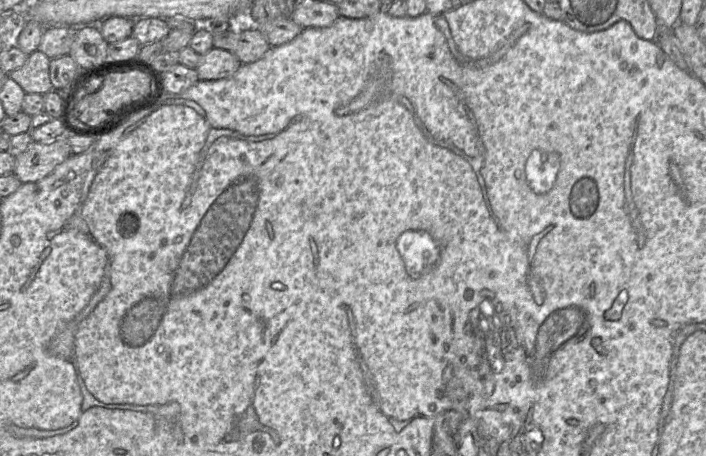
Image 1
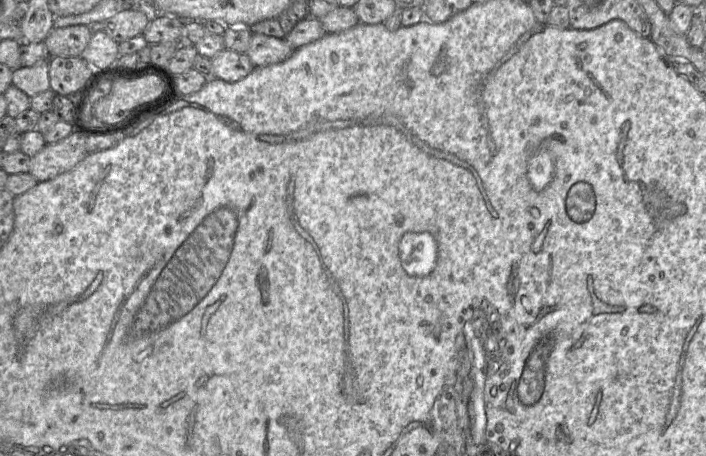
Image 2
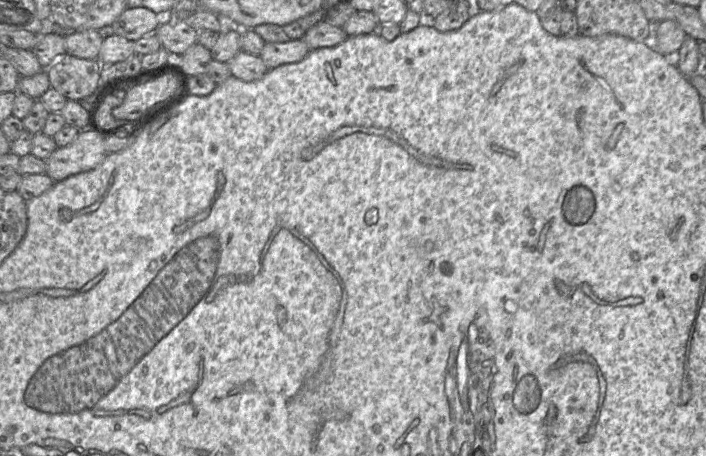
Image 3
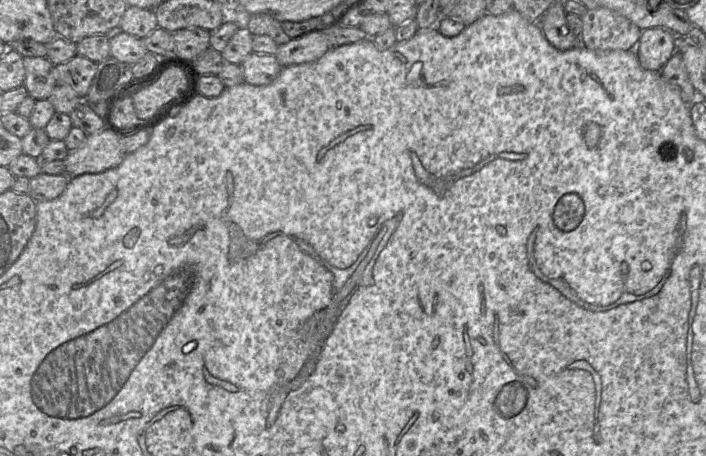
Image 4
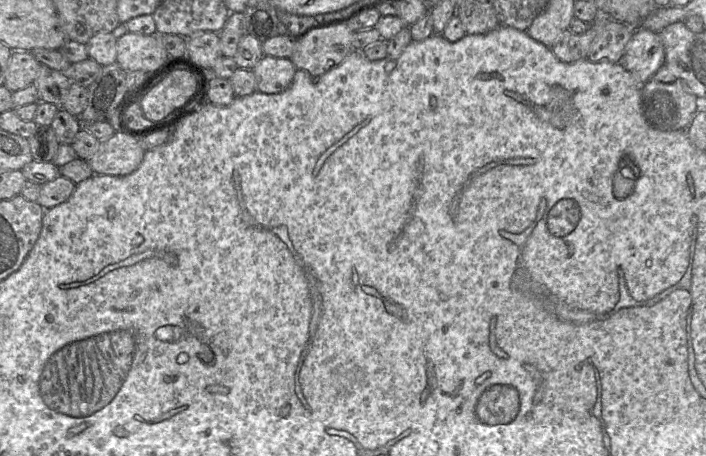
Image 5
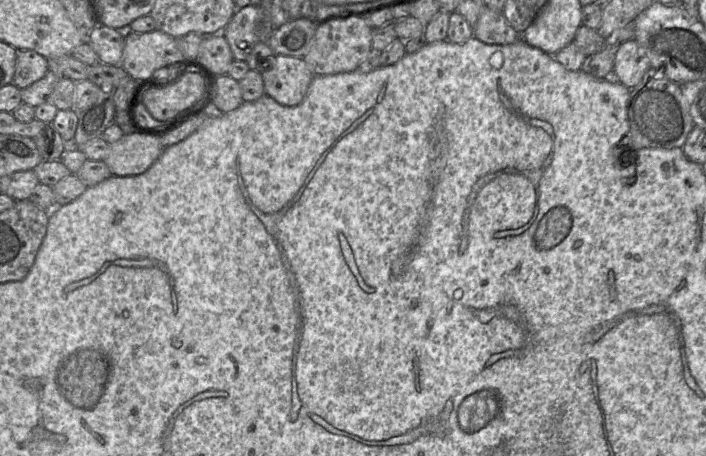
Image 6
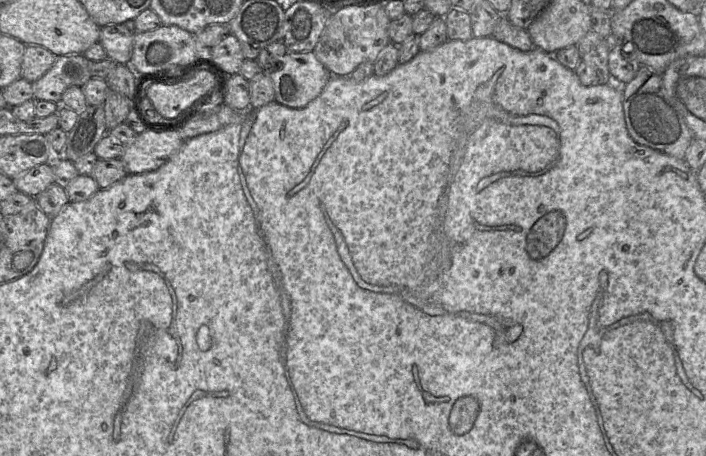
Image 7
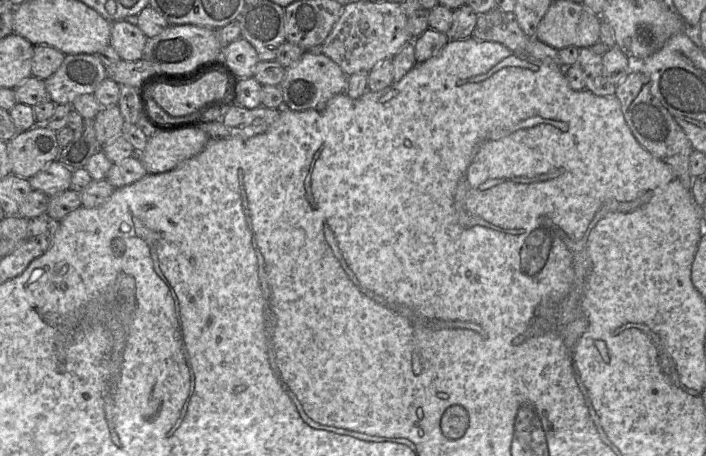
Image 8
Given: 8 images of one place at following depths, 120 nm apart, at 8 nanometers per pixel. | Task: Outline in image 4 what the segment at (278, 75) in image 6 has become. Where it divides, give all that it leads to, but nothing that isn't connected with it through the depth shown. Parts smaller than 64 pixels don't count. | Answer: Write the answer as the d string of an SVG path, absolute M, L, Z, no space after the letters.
M250 53L241 64L245 82L252 85L268 85L280 74L283 67L275 55Z

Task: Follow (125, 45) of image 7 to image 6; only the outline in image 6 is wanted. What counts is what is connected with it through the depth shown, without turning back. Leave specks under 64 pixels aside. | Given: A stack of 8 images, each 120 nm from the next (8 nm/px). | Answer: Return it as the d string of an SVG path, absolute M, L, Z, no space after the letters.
M97 25L87 36L87 41L98 56L99 62L120 65L125 38L117 30Z

